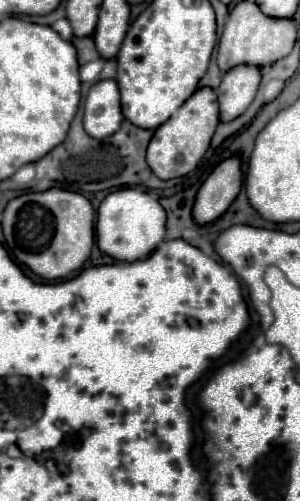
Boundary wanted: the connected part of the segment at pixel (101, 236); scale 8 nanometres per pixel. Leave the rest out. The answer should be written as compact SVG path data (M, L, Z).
M132 187L118 189L110 193L98 207L96 221L98 247L118 261L136 261L148 257L156 249L156 245L162 243L164 233L166 233L166 213L162 205L140 189Z

